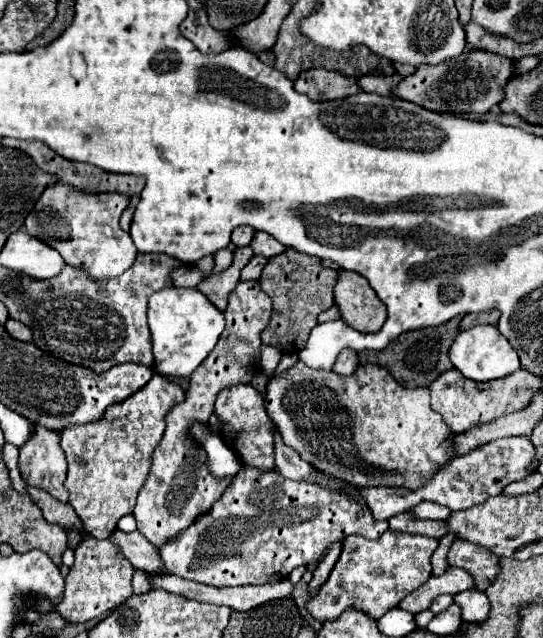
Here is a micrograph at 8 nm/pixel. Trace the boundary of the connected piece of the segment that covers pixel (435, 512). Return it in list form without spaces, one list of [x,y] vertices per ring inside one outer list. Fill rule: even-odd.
[[[423,500],[419,502],[417,506],[413,506],[409,510],[409,514],[415,518],[415,520],[427,520],[427,518],[433,518],[433,520],[445,520],[449,516],[449,508],[447,506],[441,506],[437,502],[429,502],[429,500]]]

